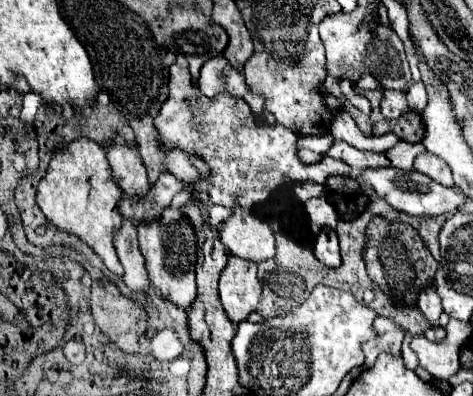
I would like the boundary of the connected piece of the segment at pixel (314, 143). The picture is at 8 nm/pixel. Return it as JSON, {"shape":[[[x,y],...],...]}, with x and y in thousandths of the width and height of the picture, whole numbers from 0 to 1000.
{"shape":[[[681,338],[681,343],[643,343],[643,348],[630,348],[630,379],[638,374],[651,374],[660,384],[672,384],[672,389],[685,389],[698,369],[702,369],[702,343],[698,338]]]}

